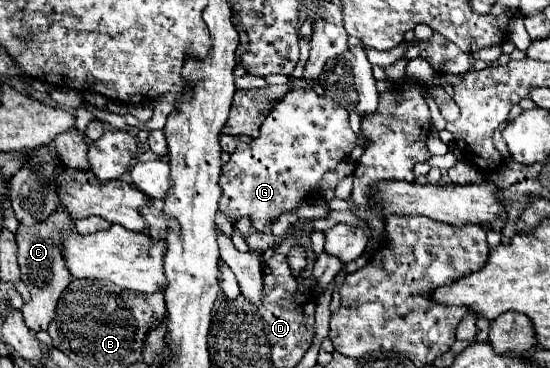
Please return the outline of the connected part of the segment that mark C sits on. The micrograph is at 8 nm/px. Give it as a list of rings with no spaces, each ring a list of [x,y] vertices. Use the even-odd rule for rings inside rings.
[[[62,209],[54,211],[44,223],[36,223],[30,227],[20,225],[16,233],[18,243],[18,265],[22,271],[22,281],[30,291],[30,301],[22,305],[24,321],[30,331],[44,331],[48,329],[50,321],[56,313],[56,303],[60,299],[60,293],[70,285],[72,275],[68,275],[68,269],[64,267],[64,259],[60,255],[60,233],[72,227],[72,219],[68,221],[68,215],[64,215]]]

